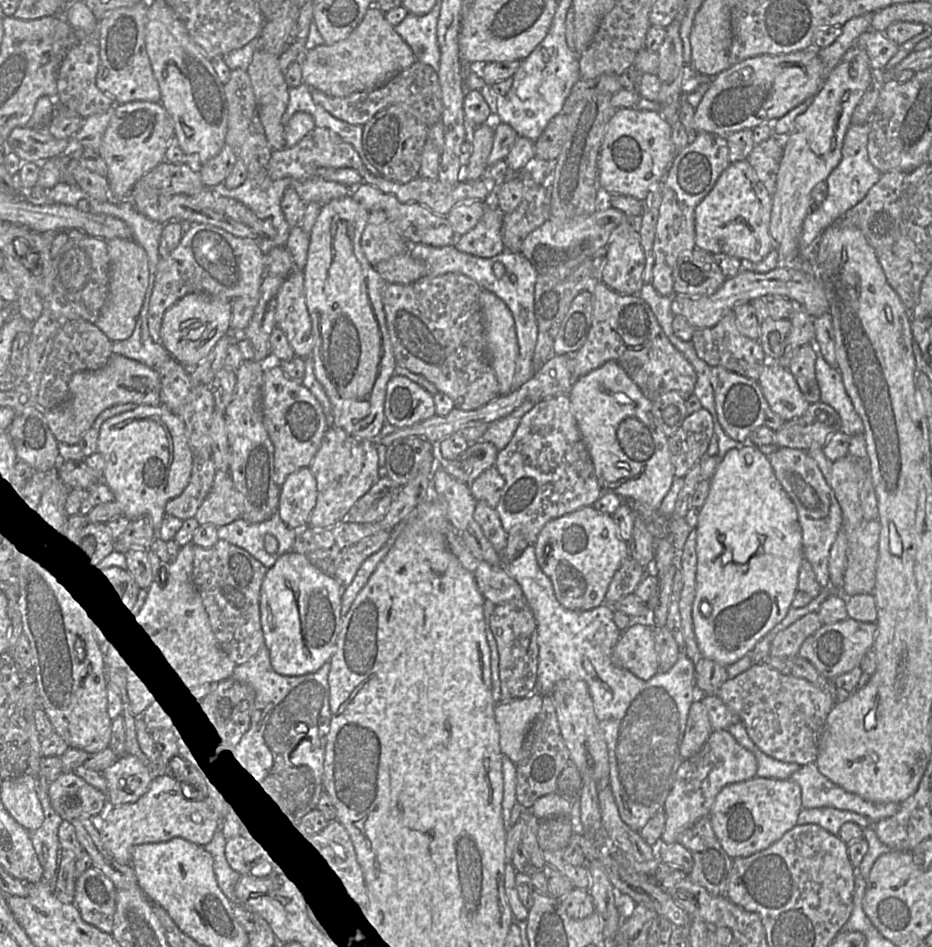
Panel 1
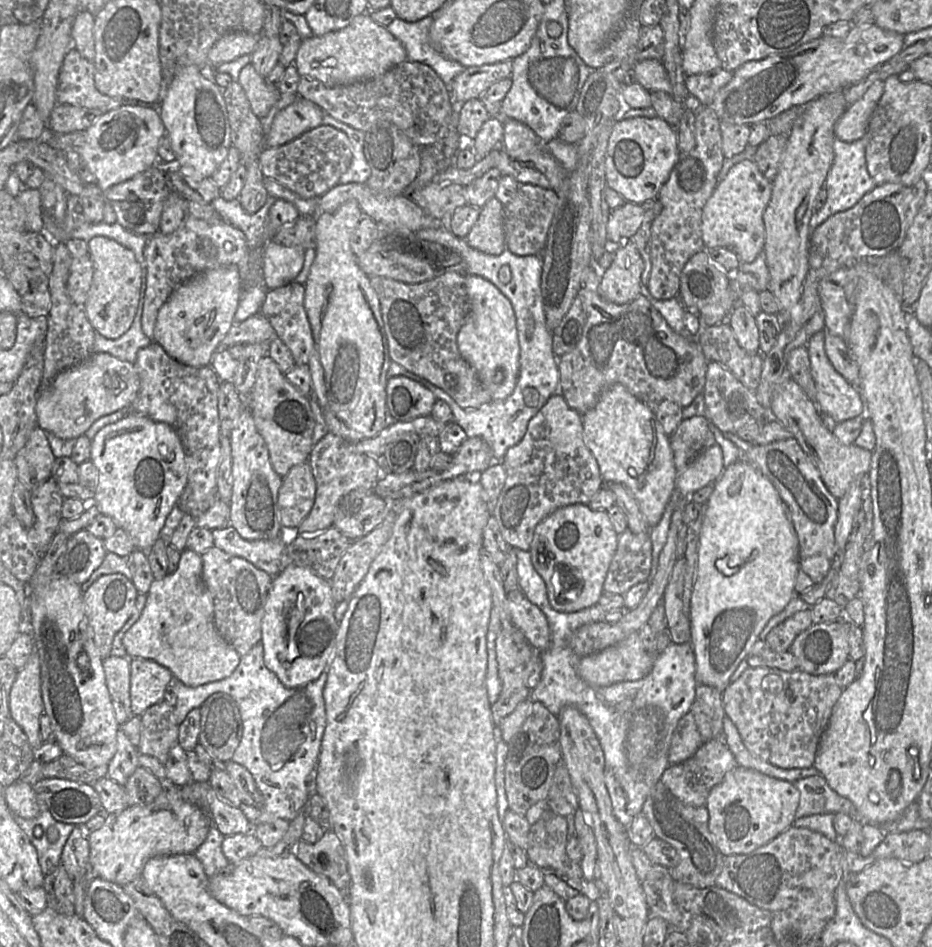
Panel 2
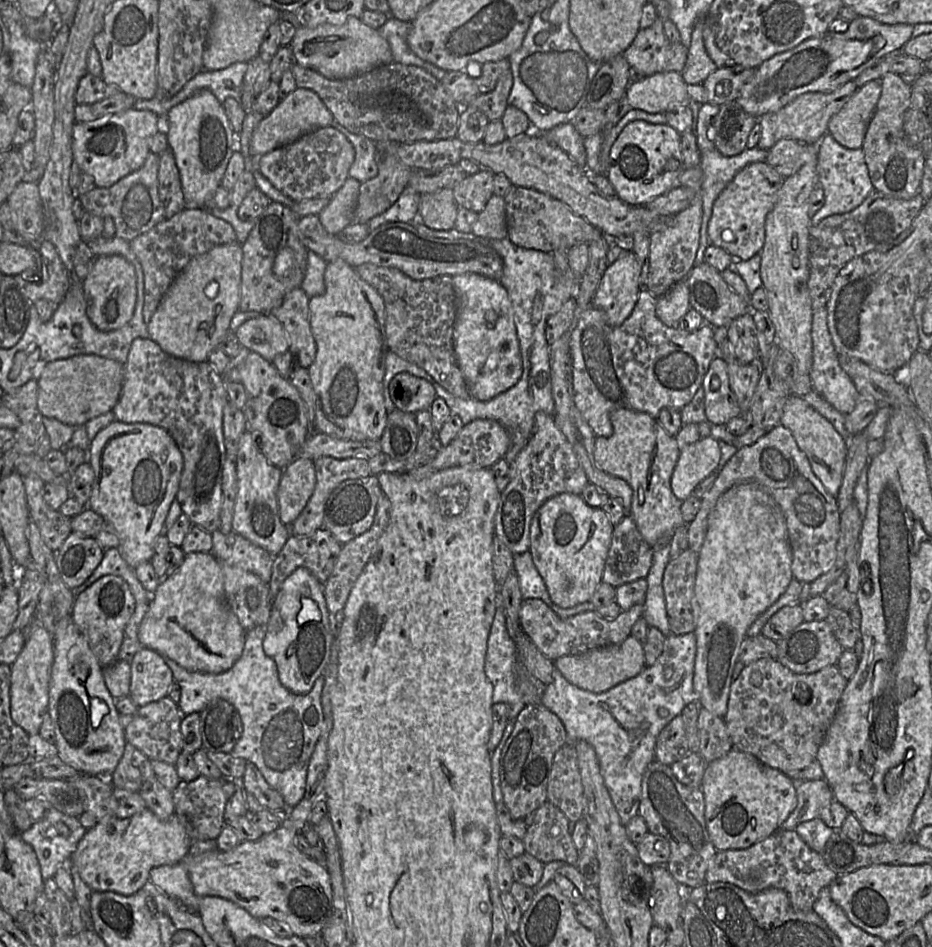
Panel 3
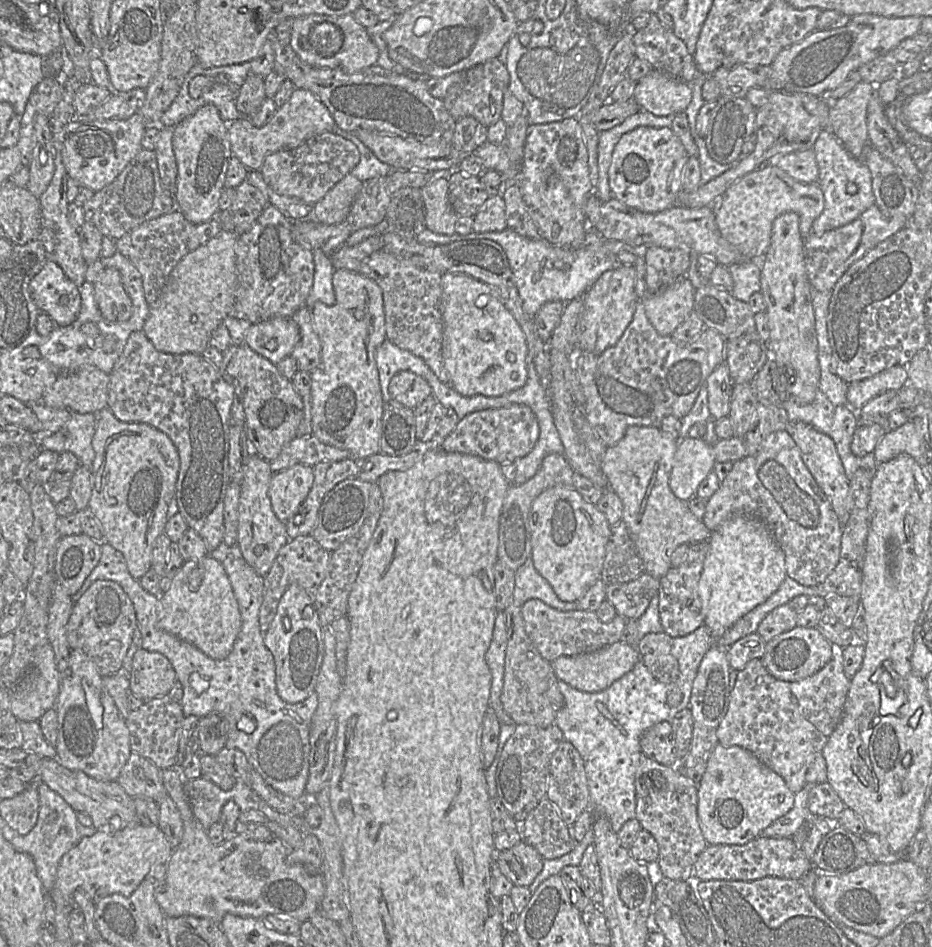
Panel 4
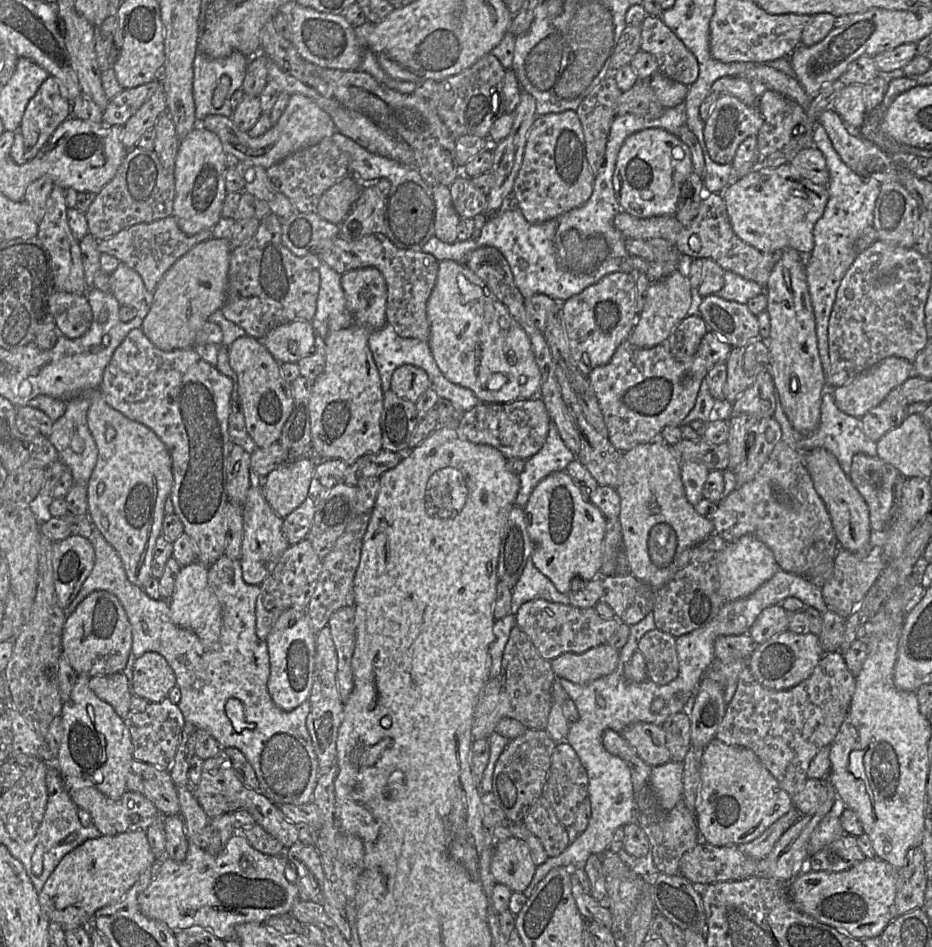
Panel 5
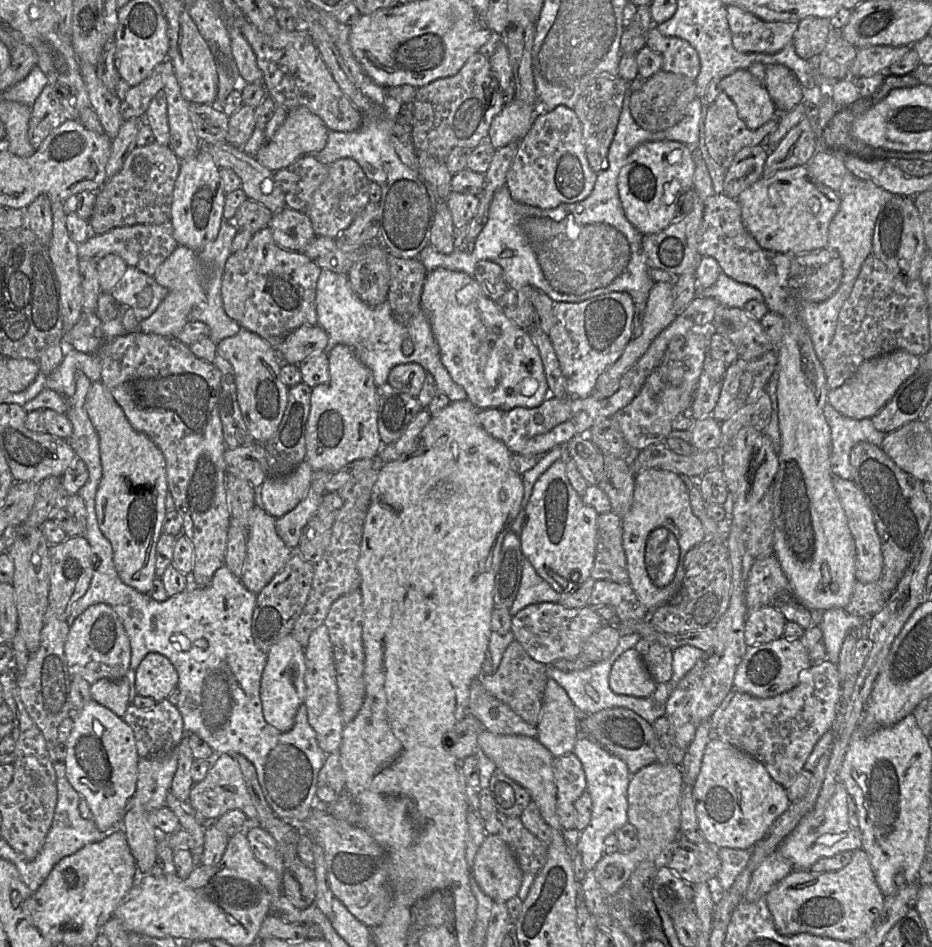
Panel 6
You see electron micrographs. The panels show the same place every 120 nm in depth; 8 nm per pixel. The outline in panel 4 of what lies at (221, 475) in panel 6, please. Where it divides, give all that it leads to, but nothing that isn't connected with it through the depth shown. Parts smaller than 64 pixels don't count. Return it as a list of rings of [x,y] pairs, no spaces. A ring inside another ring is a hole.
[[[47,259],[43,269],[29,284],[30,294],[41,311],[47,313],[57,326],[72,324],[81,309],[81,296],[77,287],[54,261]],[[142,331],[132,332],[123,352],[109,373],[107,406],[122,422],[146,423],[164,432],[176,447],[180,459],[175,499],[178,513],[188,528],[204,540],[208,554],[224,537],[224,497],[229,477],[229,428],[234,388],[201,354],[168,354],[158,351]]]

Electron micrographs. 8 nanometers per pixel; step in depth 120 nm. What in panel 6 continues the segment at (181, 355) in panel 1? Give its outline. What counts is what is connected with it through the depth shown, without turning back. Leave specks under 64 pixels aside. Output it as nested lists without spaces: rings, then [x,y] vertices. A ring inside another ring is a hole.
[[[178,245],[172,254],[157,268],[154,278],[158,284],[169,291],[154,313],[139,324],[143,333],[154,333],[162,336],[176,337],[189,322],[191,310],[203,301],[205,294],[205,275],[197,251]]]

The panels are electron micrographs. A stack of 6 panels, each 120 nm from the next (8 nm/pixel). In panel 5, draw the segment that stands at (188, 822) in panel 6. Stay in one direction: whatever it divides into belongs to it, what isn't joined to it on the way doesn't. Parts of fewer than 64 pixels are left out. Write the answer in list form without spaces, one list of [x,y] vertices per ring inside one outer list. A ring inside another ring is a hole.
[[[134,759],[127,776],[126,786],[128,791],[139,792],[148,798],[163,816],[180,814],[177,788],[169,770]]]

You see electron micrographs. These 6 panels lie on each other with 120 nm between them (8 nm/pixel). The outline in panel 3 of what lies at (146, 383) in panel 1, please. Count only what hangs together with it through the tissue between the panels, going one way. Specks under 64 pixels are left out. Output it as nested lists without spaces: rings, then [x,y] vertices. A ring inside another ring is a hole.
[[[81,354],[49,362],[38,379],[37,406],[43,417],[54,418],[72,427],[85,425],[92,418],[105,414],[117,403],[123,382],[124,367],[115,360],[98,355]]]

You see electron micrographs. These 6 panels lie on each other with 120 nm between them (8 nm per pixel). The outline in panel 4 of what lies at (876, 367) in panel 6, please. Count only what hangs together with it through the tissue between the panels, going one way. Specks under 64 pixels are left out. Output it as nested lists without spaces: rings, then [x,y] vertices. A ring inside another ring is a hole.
[[[895,365],[870,378],[851,382],[846,392],[848,406],[858,411],[871,399],[904,386],[907,378],[906,366]]]

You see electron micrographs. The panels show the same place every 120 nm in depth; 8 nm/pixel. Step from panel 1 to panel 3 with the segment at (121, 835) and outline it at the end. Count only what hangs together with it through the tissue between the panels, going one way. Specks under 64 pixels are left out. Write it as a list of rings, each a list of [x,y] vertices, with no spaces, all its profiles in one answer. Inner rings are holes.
[[[147,808],[124,819],[105,816],[98,820],[79,841],[69,862],[92,891],[111,891],[129,896],[150,881],[152,868],[180,862],[192,842],[186,826],[176,814],[162,820]]]

